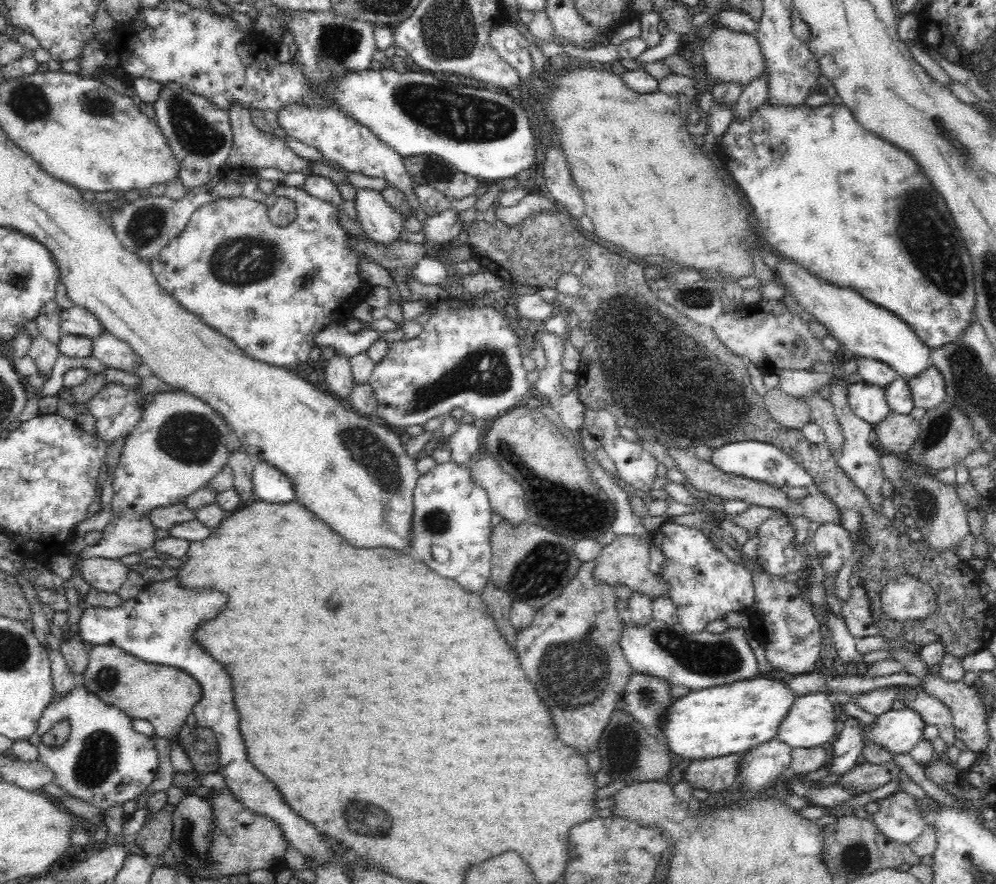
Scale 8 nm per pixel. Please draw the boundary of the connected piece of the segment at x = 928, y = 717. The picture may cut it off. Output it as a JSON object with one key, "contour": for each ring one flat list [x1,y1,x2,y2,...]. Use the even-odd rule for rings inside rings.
{"contour":[[908,685,891,686,894,691,894,708,911,706,924,724,934,724,939,730,938,739,945,741,947,746,956,742,955,728,950,711,934,696,929,695,921,687]]}

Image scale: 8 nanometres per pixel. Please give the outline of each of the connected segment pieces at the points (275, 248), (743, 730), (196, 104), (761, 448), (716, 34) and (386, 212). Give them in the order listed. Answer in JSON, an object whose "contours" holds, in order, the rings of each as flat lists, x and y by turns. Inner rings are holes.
{"contours":[[[256,185,252,196,238,196,217,200,198,208,190,218,186,228,171,240,157,255,148,259,154,280,160,288,169,292,177,303,190,314,198,318,210,328,218,331,226,338,235,342,235,345,250,358,272,364,277,367,289,368,297,364,303,364,309,358,310,351,316,346,314,338,328,328,330,324,343,326,350,319,354,308,358,306,370,289,370,285,361,281,358,275,356,256,348,247,346,242,348,231,342,229,336,222,340,210,329,202,308,194,303,188,288,185,276,185,271,194,262,192]],[[763,676,728,684,728,686,714,686,696,692,689,691,685,696,674,699,663,710,659,718,658,738,668,752,690,761,743,753,757,744,776,739,778,723,781,722,796,697,798,696,794,696,793,692,788,690,783,680,774,681]],[[176,81,160,84,160,90,153,102,154,117,157,126,168,138,174,155,180,161,180,181,185,195,198,186,204,186,226,169,226,160,230,156,233,133,230,120,224,112,214,110,214,103,204,95]],[[757,440,730,441,728,444,712,449,709,464,726,475,745,477,754,482,764,483,778,491,804,488,813,484,812,478,802,465,798,465,782,449]],[[716,27,710,36,705,39,703,54,705,57,705,74,707,74,707,80,712,82,713,86,737,84,745,89,748,84,752,84,754,80,758,80,762,74,765,74,764,57,762,57,760,44,754,34,732,32]],[[358,189,355,206,357,222,372,242,392,246,400,240,405,220,384,200,381,193]]]}

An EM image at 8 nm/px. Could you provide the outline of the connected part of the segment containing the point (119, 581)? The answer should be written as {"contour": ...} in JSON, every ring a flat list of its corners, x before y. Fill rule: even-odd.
{"contour":[[86,558,82,562,81,577,98,592,118,593,128,576,128,566,118,560]]}

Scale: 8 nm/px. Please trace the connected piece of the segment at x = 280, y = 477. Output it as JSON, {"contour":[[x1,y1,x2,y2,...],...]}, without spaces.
{"contour":[[258,462,255,465,252,483,260,501,269,504,298,502,292,482,270,464]]}

